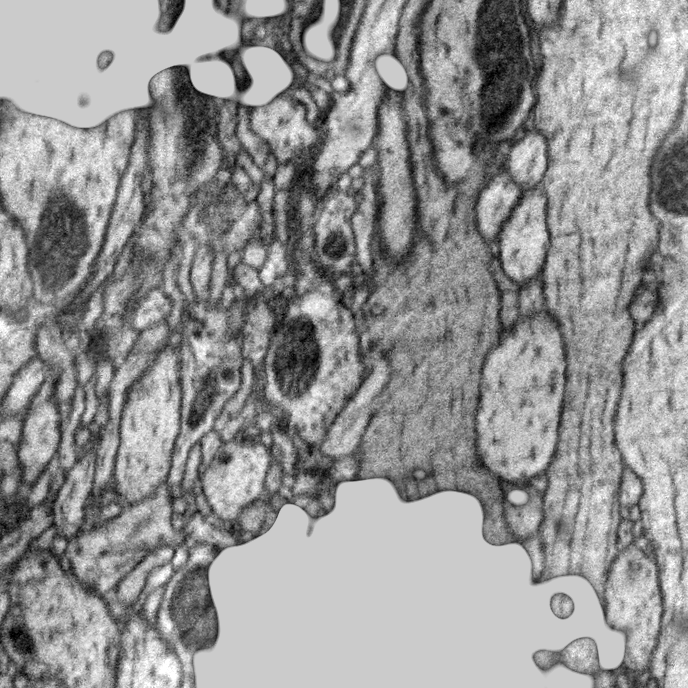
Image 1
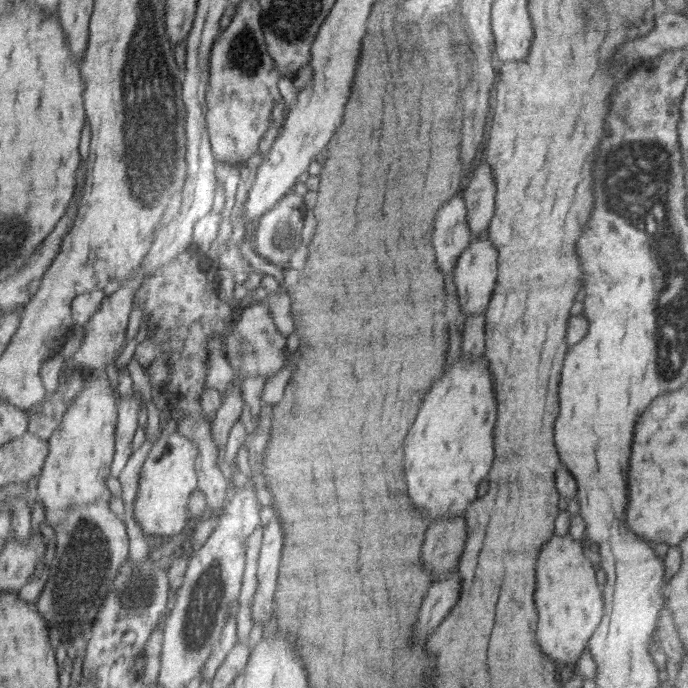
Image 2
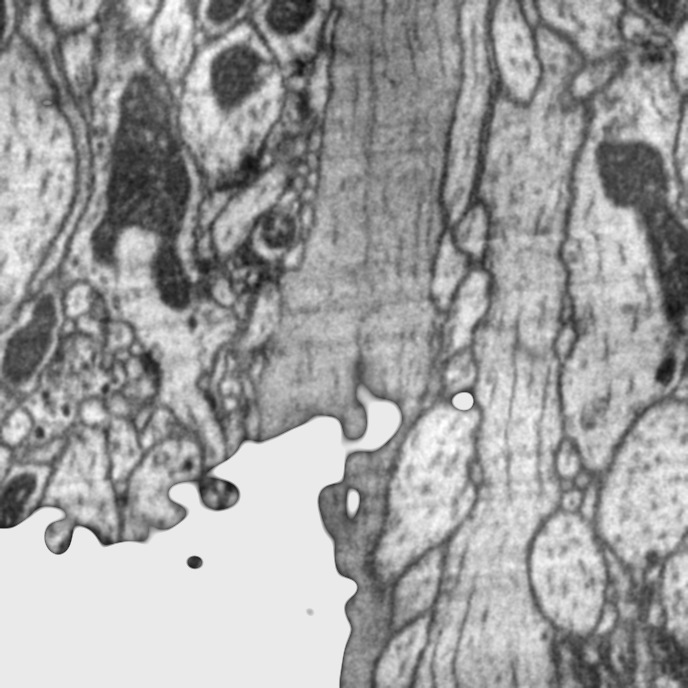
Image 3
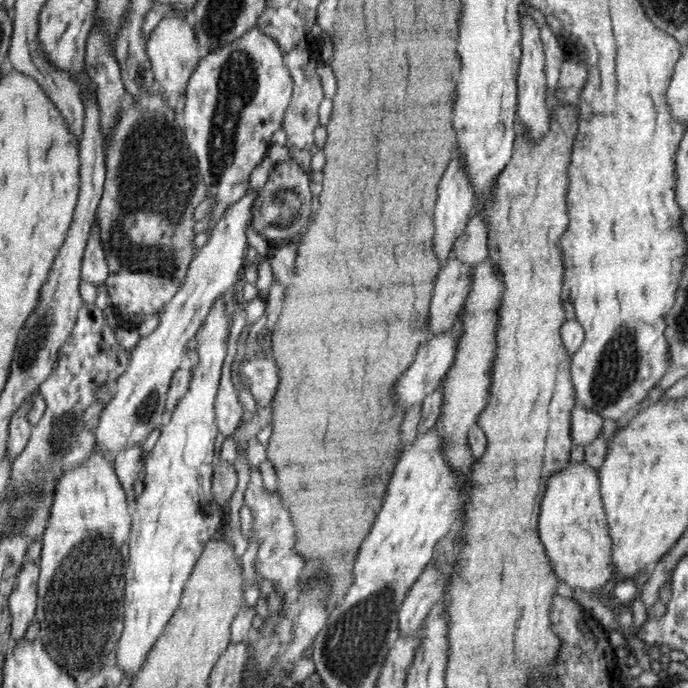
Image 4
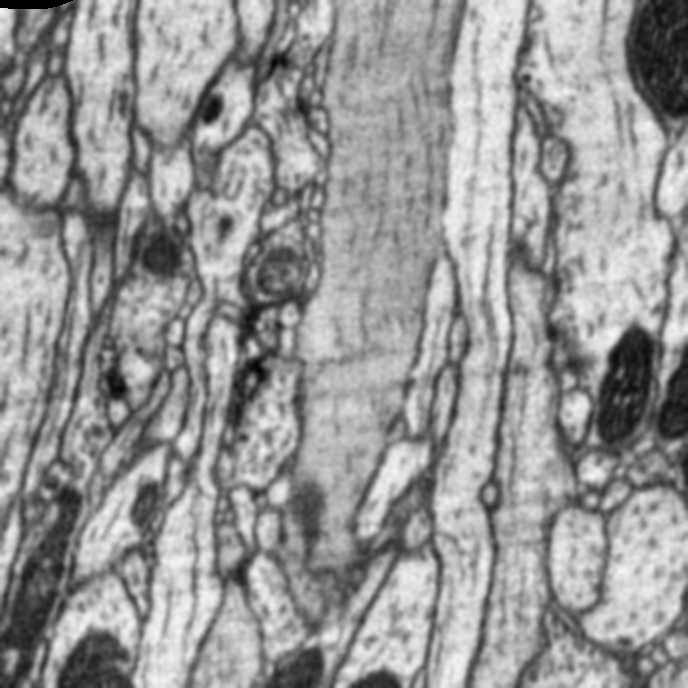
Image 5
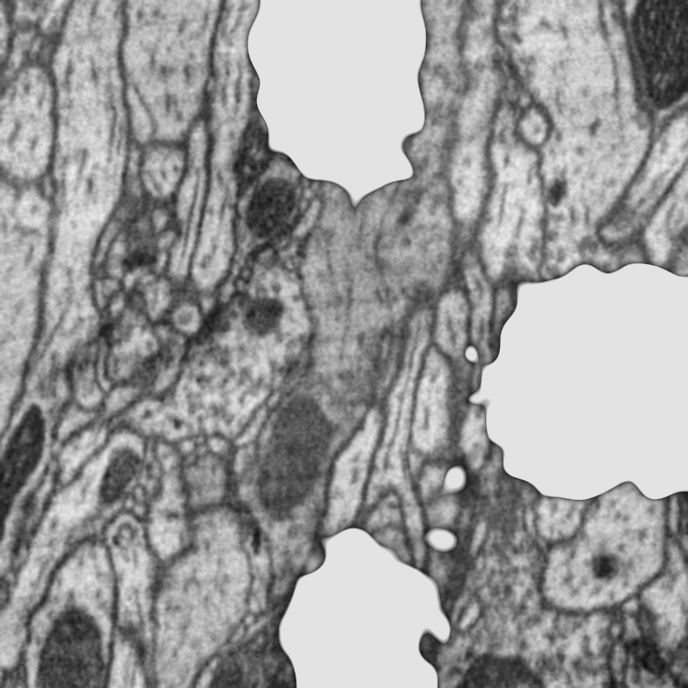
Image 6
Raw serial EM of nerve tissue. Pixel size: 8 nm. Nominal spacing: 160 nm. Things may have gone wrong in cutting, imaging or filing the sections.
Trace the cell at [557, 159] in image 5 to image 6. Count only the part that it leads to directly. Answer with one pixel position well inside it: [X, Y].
[534, 126]

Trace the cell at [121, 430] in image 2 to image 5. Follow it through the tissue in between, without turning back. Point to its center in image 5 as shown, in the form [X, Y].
[135, 573]

